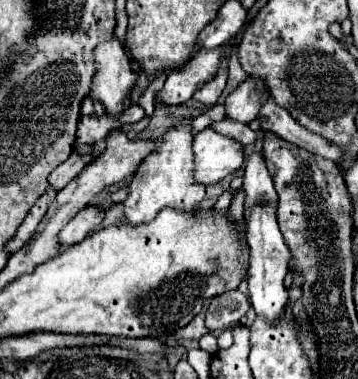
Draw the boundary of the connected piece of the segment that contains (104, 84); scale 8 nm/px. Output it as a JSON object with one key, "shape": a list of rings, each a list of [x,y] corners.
{"shape":[[[111,38],[97,46],[95,50],[97,62],[97,78],[93,80],[93,88],[89,98],[101,100],[107,114],[117,116],[123,110],[123,98],[135,84],[135,74],[129,68],[129,58],[117,38]]]}

